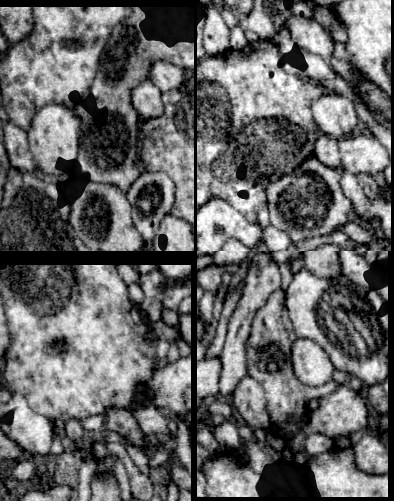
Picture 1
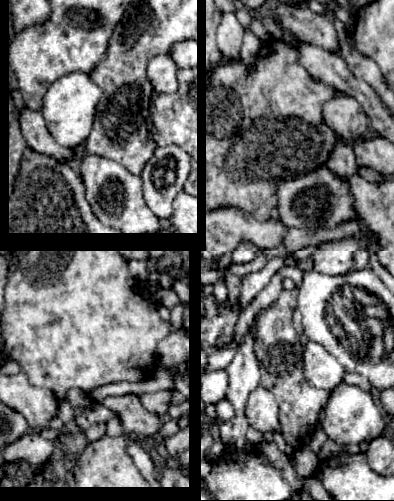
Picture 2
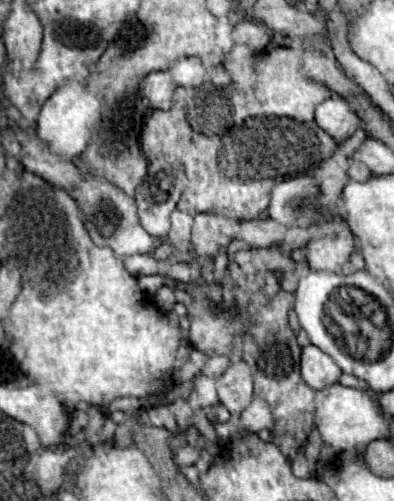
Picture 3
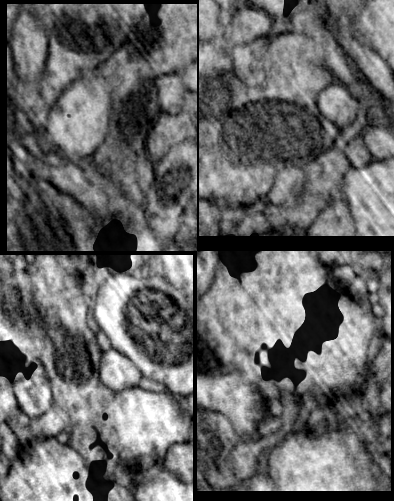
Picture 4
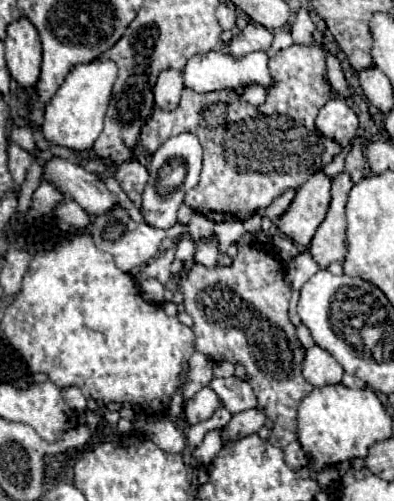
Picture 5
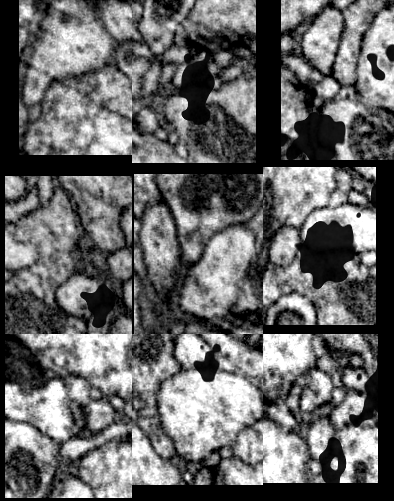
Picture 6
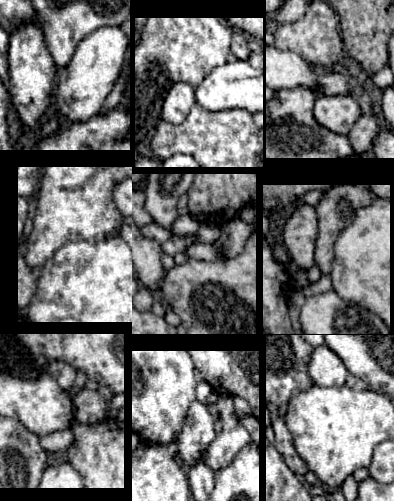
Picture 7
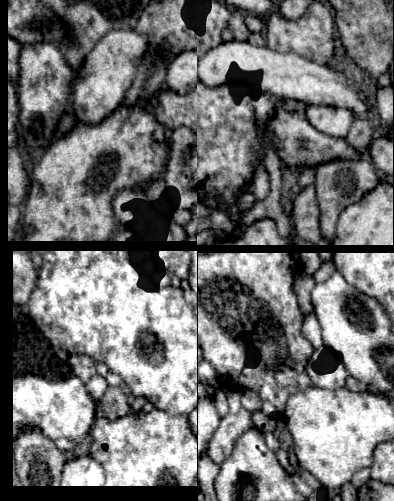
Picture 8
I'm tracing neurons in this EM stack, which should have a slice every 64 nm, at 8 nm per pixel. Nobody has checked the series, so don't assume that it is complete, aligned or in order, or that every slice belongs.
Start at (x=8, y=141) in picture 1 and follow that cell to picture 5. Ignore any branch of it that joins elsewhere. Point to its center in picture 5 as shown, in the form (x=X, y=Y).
(x=89, y=190)

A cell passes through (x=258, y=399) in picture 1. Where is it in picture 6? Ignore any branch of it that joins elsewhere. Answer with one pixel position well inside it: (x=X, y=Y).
(x=355, y=404)

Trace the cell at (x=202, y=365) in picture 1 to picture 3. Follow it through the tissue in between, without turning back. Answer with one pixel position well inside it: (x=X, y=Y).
(x=204, y=394)

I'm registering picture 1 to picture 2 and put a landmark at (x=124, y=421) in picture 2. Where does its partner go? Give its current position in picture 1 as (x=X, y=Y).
(x=125, y=449)

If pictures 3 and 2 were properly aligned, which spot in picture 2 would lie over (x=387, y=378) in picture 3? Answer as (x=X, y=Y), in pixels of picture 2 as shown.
(x=391, y=376)

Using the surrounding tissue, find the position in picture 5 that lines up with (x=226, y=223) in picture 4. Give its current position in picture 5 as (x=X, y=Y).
(x=225, y=238)

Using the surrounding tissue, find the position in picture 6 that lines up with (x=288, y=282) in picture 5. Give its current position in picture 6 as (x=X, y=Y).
(x=306, y=107)

